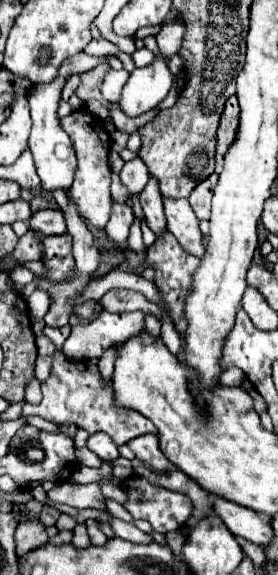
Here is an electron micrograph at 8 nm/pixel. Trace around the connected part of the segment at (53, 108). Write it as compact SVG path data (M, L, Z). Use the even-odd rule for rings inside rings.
M77 53L73 57L67 57L63 61L63 65L57 71L57 77L51 83L45 85L35 85L29 89L29 105L31 105L31 119L33 119L33 127L31 127L31 137L29 137L29 149L33 153L35 165L37 165L37 173L41 179L41 185L45 191L53 191L53 189L65 189L73 183L73 173L77 167L77 159L75 159L75 151L71 145L69 135L61 129L59 123L59 101L61 101L61 91L65 87L65 81L71 75L83 75L85 71L95 69L99 63L107 63L111 69L121 69L121 61L115 55L107 55L107 57L95 57L95 55L87 55L87 53Z

